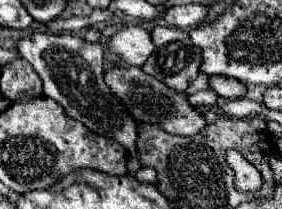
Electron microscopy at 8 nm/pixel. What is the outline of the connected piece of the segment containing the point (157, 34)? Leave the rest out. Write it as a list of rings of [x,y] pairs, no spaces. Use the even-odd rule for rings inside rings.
[[[157,25],[157,27],[151,31],[151,37],[153,37],[155,51],[149,55],[147,63],[145,63],[141,69],[143,69],[147,75],[163,81],[169,89],[173,89],[173,91],[177,91],[177,93],[183,93],[183,91],[189,87],[189,83],[195,81],[197,75],[199,75],[201,51],[193,45],[189,33],[183,31],[183,29]]]

